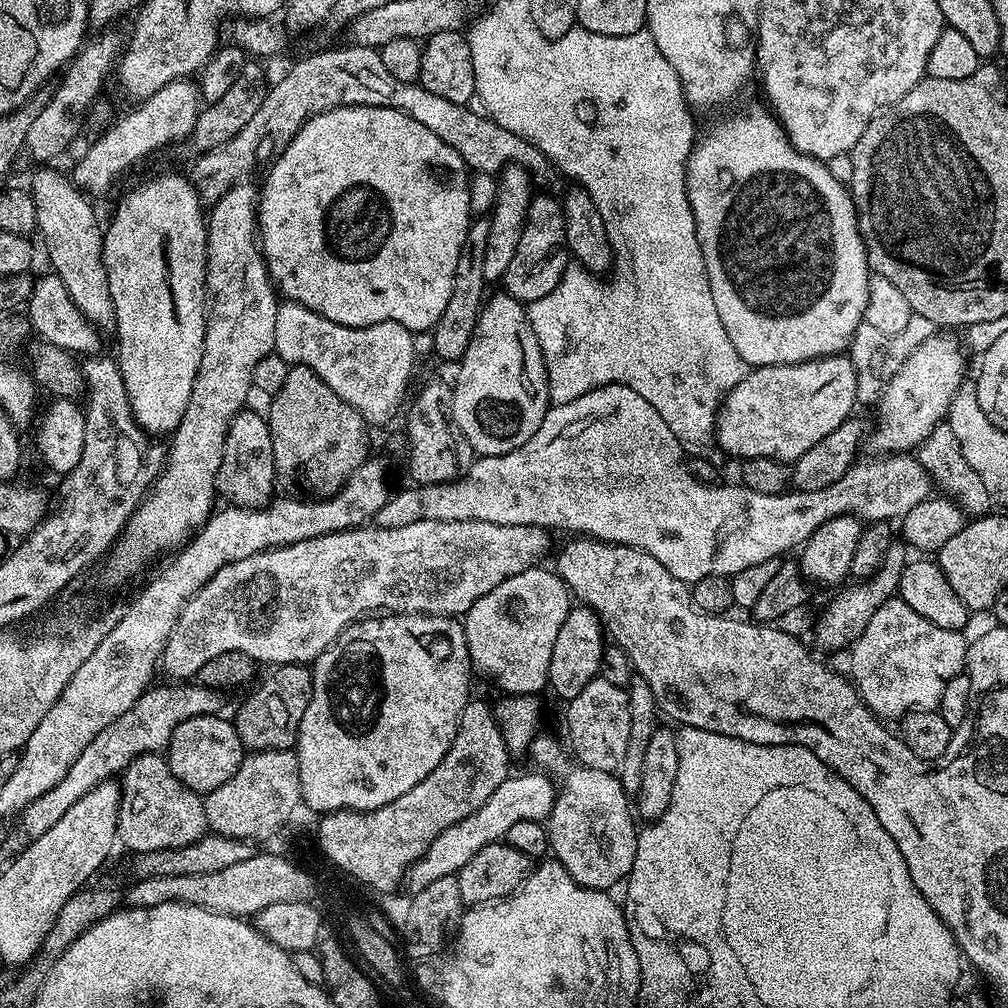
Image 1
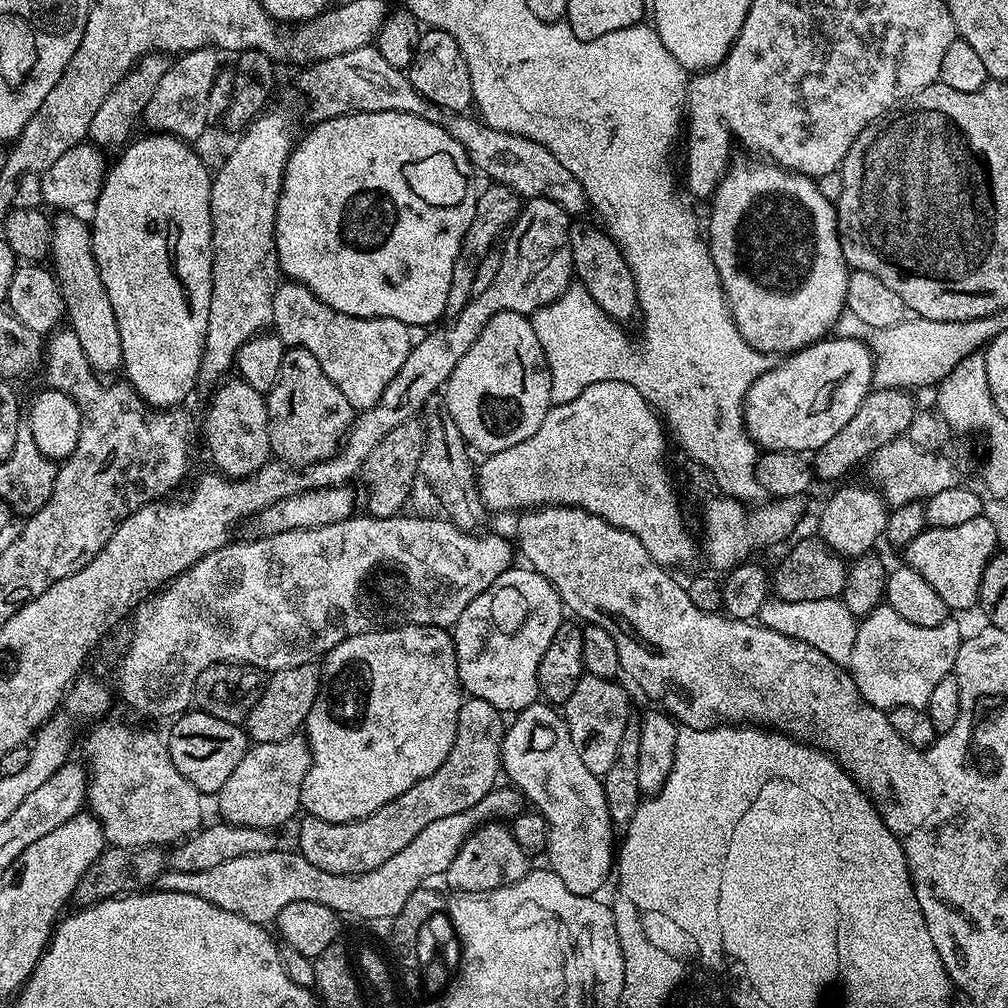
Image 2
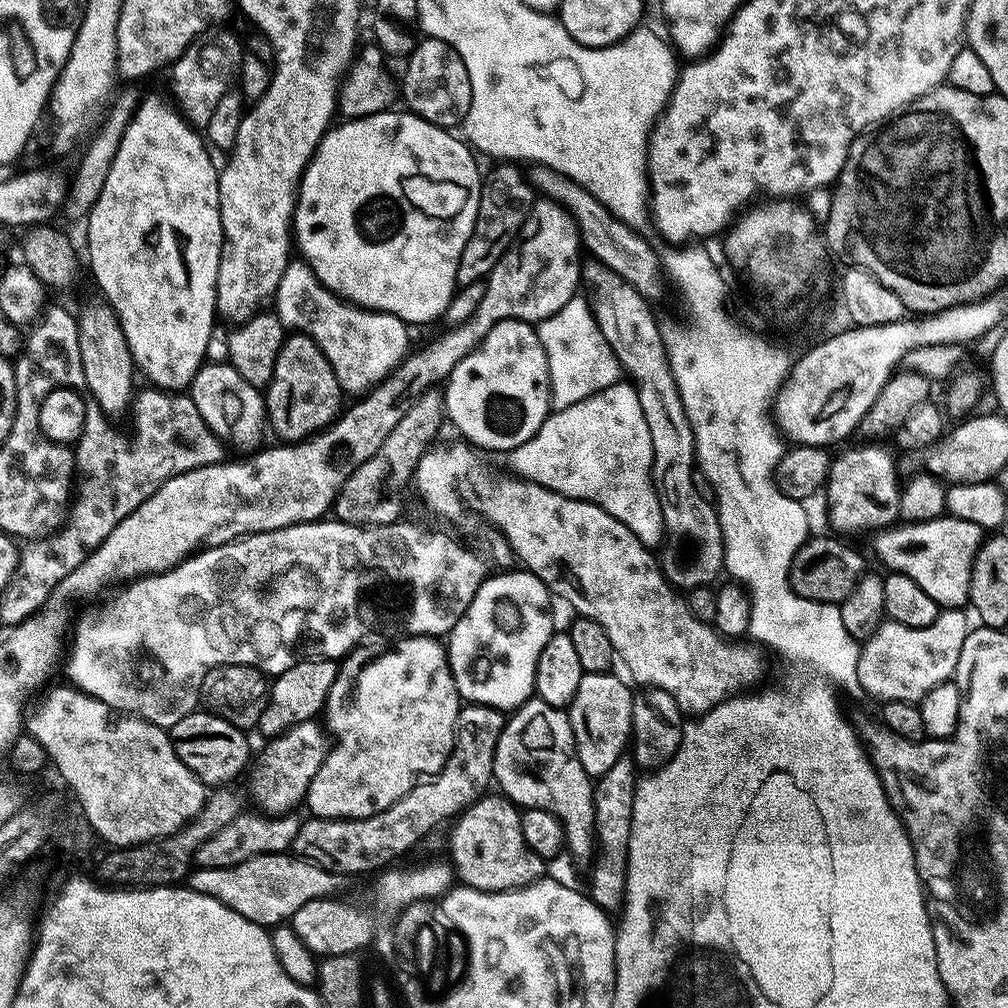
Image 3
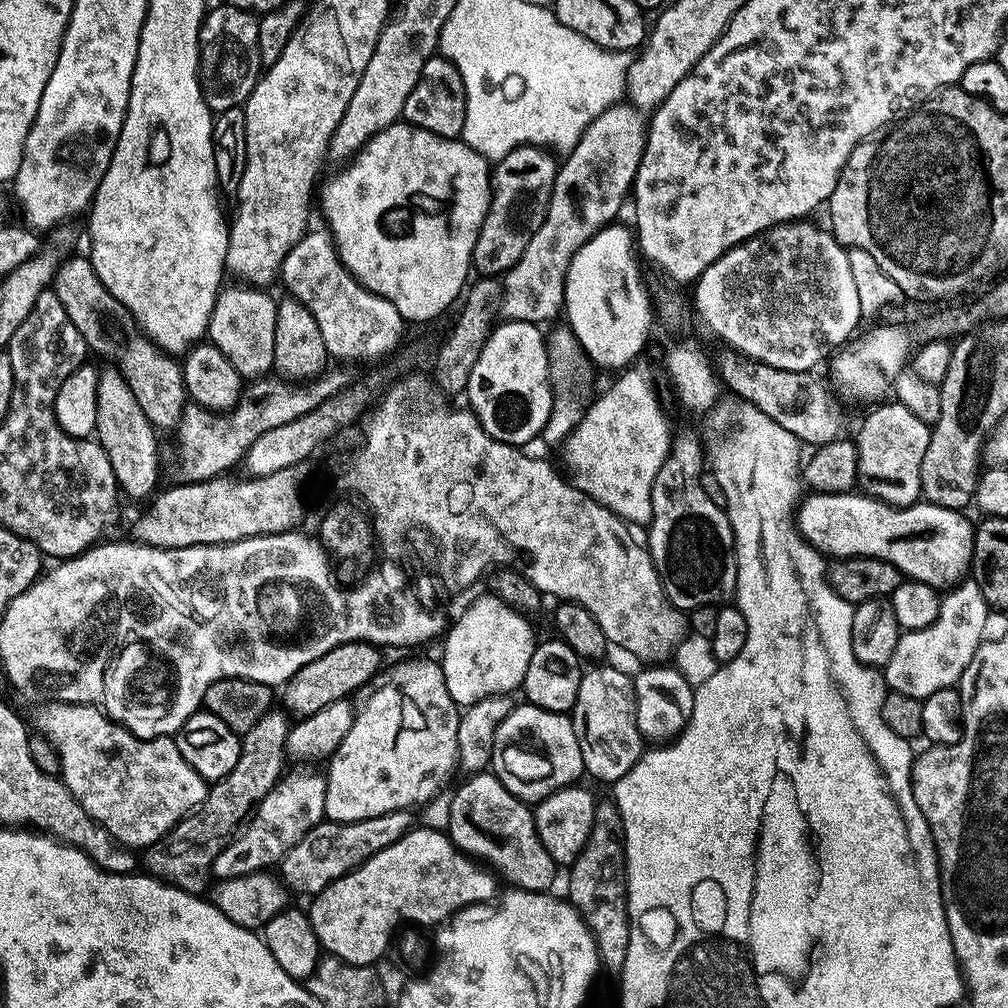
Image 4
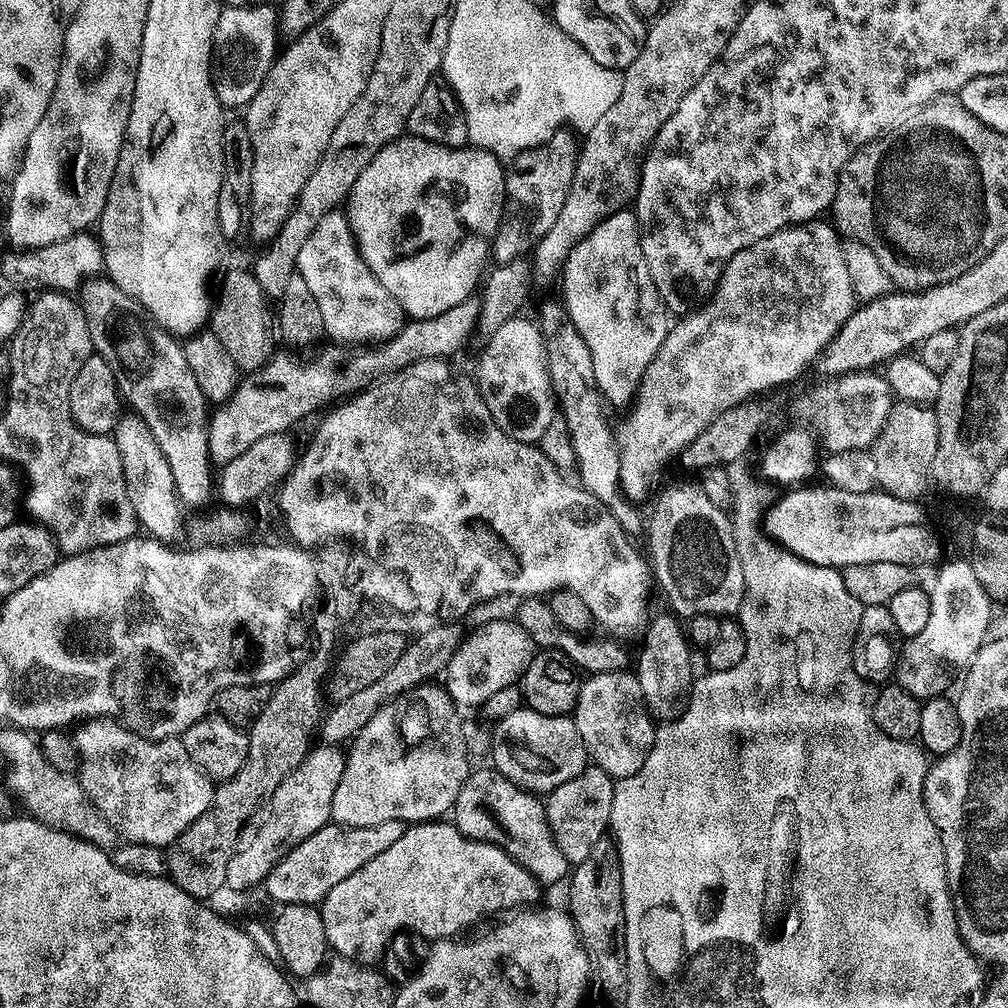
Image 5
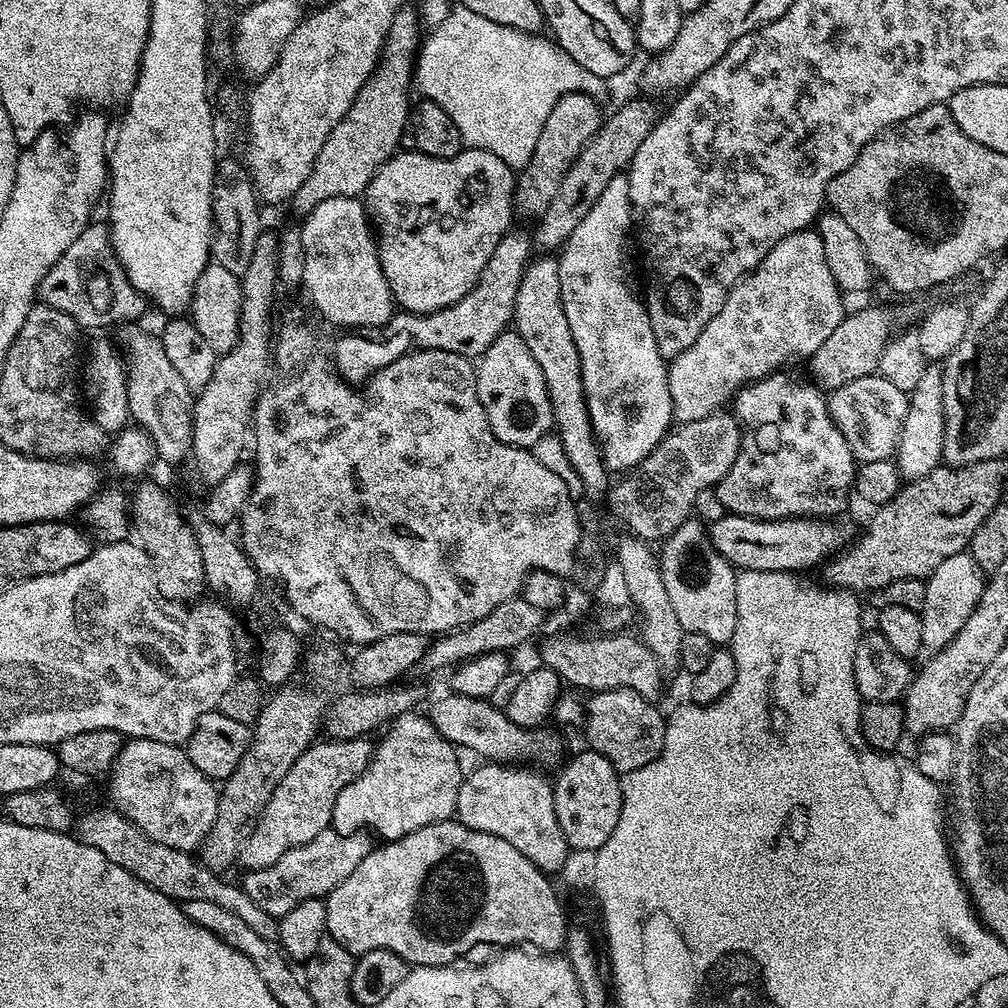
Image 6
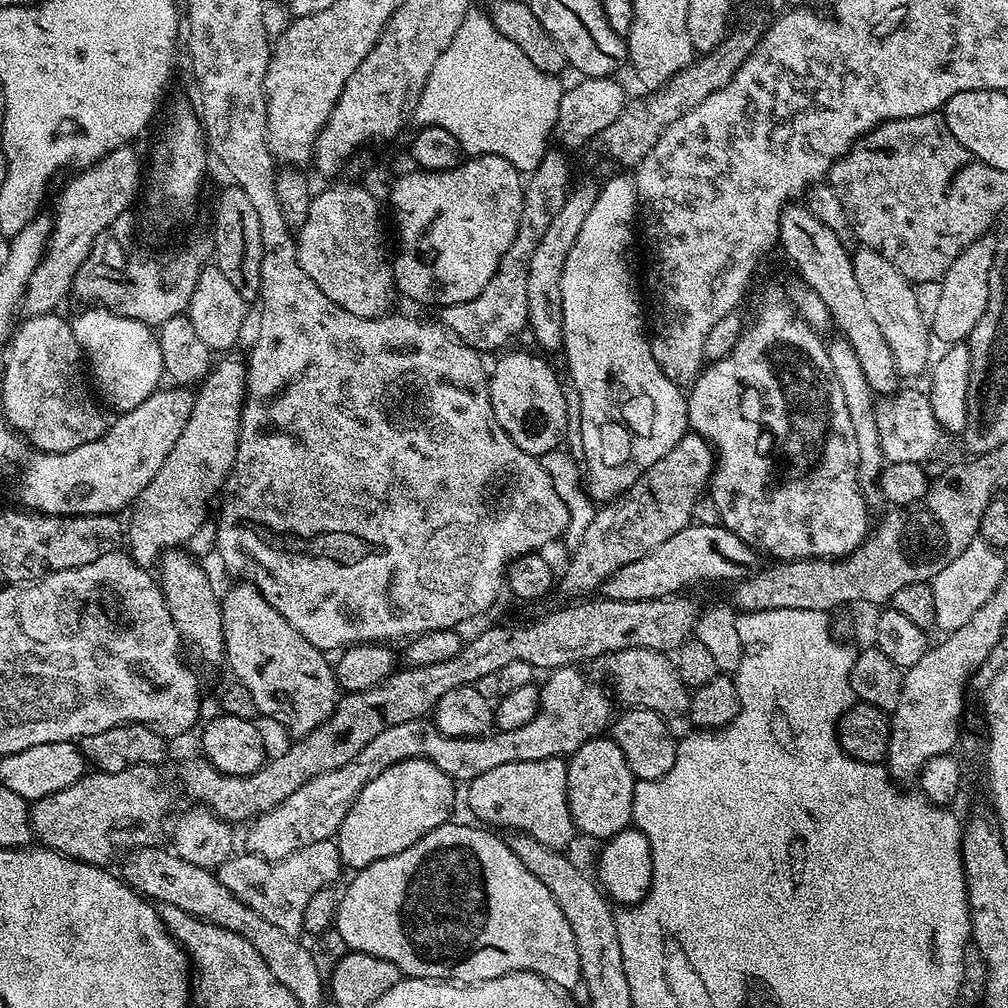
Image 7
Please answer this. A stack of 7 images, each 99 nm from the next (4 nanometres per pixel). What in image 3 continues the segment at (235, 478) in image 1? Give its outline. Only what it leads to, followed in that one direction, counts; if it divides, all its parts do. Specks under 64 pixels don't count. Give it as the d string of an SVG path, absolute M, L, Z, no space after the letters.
M227 362L201 364L194 374L190 385L190 395L194 406L198 406L198 414L206 422L206 426L225 445L236 448L248 448L244 450L256 450L261 447L260 439L266 432L266 409L264 407L264 396L261 389L250 386L238 370Z

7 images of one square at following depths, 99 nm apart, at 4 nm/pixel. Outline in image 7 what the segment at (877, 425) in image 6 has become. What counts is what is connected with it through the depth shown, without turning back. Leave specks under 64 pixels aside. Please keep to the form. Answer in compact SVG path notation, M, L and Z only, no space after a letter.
M901 387L895 394L881 399L875 405L875 410L878 438L882 442L887 463L908 462L923 465L931 456L939 454L940 443L946 437L946 432L938 418L934 418L934 410L921 389L919 392L916 388Z

